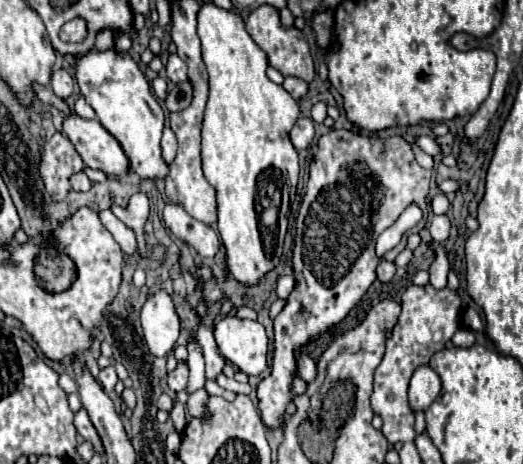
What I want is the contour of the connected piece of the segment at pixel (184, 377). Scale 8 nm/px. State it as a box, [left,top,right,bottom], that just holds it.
[168,362,188,392]

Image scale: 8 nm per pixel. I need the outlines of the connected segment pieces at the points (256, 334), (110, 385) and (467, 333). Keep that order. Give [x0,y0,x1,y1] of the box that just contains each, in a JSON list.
[[214,314,268,376],[98,366,118,394],[452,328,474,348]]

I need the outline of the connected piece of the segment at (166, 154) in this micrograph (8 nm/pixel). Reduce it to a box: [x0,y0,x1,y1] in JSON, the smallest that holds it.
[162,126,176,164]

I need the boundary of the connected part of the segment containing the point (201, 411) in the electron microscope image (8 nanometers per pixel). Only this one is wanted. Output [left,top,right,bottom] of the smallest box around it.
[188,390,206,416]

